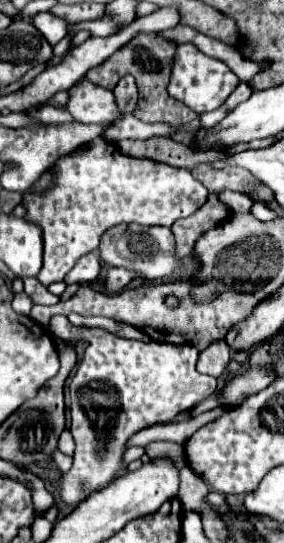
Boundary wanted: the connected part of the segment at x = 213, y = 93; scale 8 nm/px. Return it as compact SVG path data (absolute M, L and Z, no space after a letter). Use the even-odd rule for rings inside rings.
M181 43L177 45L177 57L167 91L171 97L187 103L187 107L201 115L205 111L217 109L231 95L235 85L239 85L239 81L241 79L227 67L227 63L201 53L193 43Z

